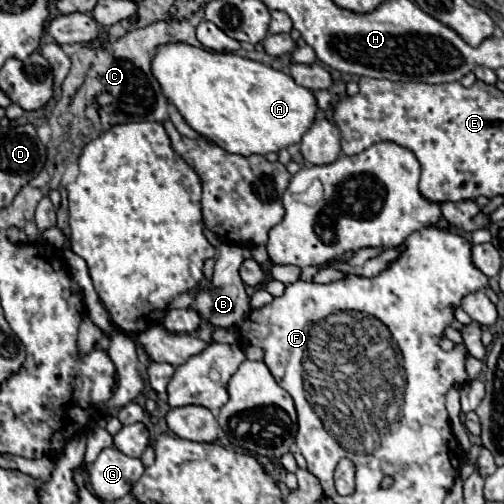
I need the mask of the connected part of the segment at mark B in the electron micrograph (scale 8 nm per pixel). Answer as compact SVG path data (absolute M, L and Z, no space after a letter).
M222 243L220 245L220 257L216 259L216 267L214 267L214 279L212 285L206 287L204 291L200 291L194 297L194 305L192 309L196 309L200 313L200 317L208 323L212 323L214 327L228 327L228 325L238 325L240 319L246 317L250 305L248 305L248 295L244 291L244 281L240 279L240 265L246 261L244 249L242 245L232 245L232 243Z

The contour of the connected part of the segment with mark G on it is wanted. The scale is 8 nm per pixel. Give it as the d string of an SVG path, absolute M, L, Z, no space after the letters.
M104 449L88 469L92 489L104 503L112 503L130 493L132 485L144 473L140 459L126 457L118 449Z

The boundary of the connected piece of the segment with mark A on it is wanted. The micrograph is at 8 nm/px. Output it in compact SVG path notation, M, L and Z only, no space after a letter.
M170 43L156 51L152 59L152 73L160 81L168 101L176 105L190 127L234 155L250 157L288 149L290 145L302 141L302 135L312 127L318 115L318 101L310 89L296 85L296 81L284 71L234 53L214 53L186 43Z

